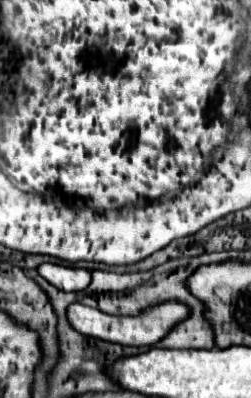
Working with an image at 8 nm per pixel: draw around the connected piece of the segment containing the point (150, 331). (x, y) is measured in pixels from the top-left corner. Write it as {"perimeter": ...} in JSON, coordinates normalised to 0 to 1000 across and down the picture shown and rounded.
{"perimeter":[[[661,754],[645,764],[590,769],[550,794],[438,794],[327,764],[287,764],[271,774],[271,804],[311,834],[343,844],[382,844],[422,859],[462,859],[486,869],[614,869],[622,859],[661,849],[685,834],[685,824],[701,824],[725,804],[741,804],[741,794],[757,794],[757,774],[709,754]]]}

